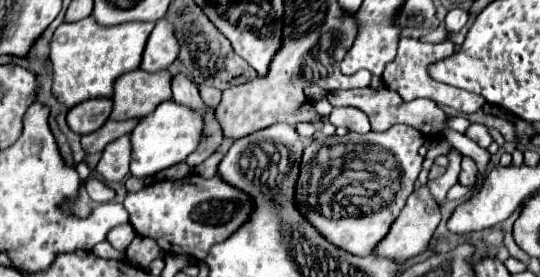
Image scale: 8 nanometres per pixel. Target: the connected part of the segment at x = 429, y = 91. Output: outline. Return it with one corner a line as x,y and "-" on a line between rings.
401,37
395,59
383,71
383,83
389,89
397,91
405,101
425,97
425,99
435,101
437,105
447,105
447,107
453,107
453,109
463,111
463,113
475,113
477,109
481,109
485,105
485,99
481,95
457,89
453,85
437,83
427,75
427,63
433,63
433,61
437,61
441,57
449,57
451,53
453,53
453,43
449,39
441,41
441,43
424,43
413,38

